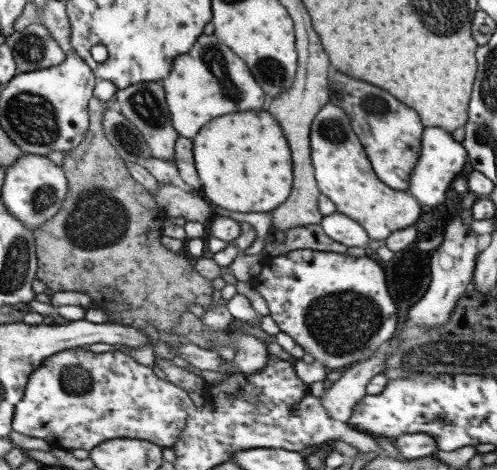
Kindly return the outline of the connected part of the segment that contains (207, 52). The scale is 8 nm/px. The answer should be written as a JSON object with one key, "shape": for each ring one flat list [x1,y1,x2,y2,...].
{"shape":[[203,33,201,37,197,37,189,53,175,57,175,61,171,63,171,73,160,85,173,129,179,137,187,139,191,139,199,131,199,127,203,127,203,123,209,123,213,117,233,111,261,109,263,103,263,91,253,81,245,63,213,35]]}

